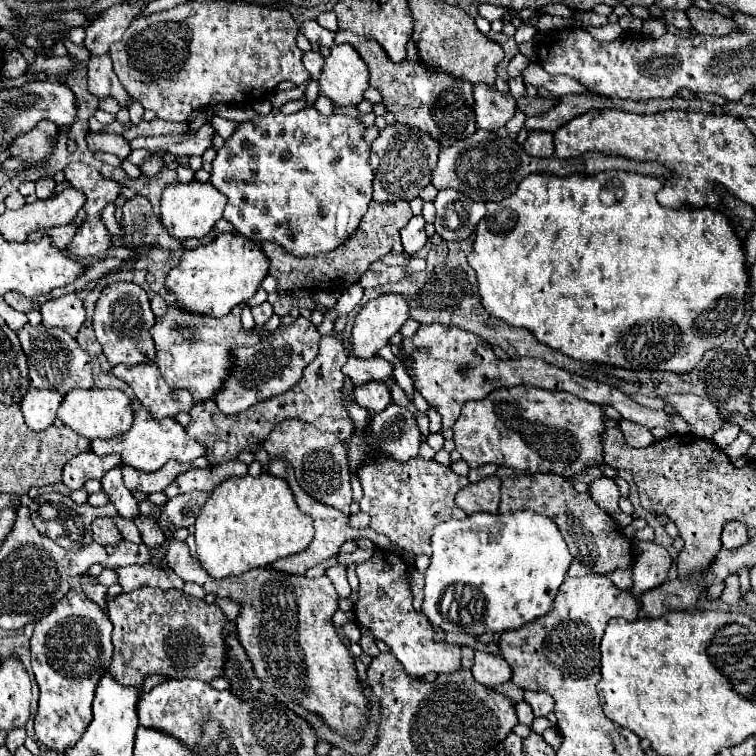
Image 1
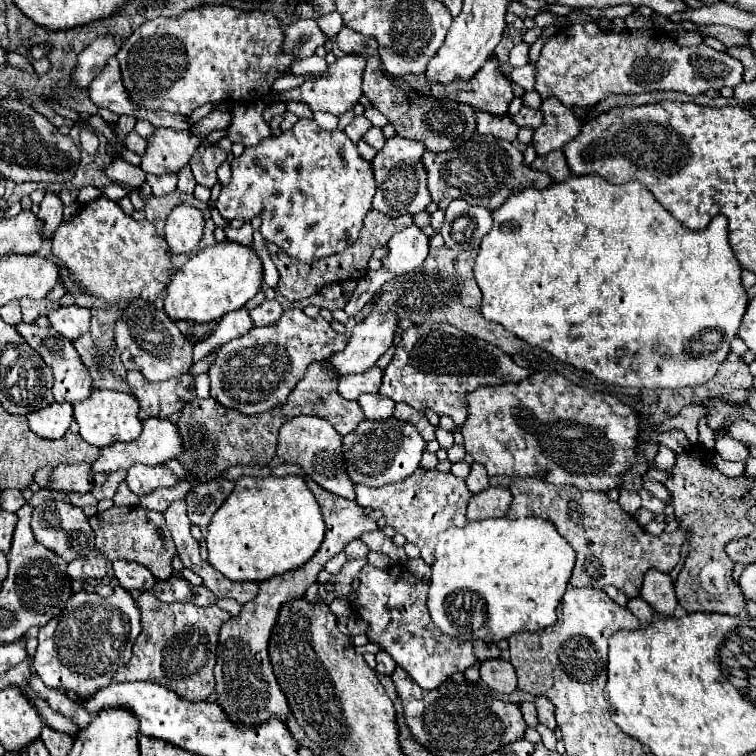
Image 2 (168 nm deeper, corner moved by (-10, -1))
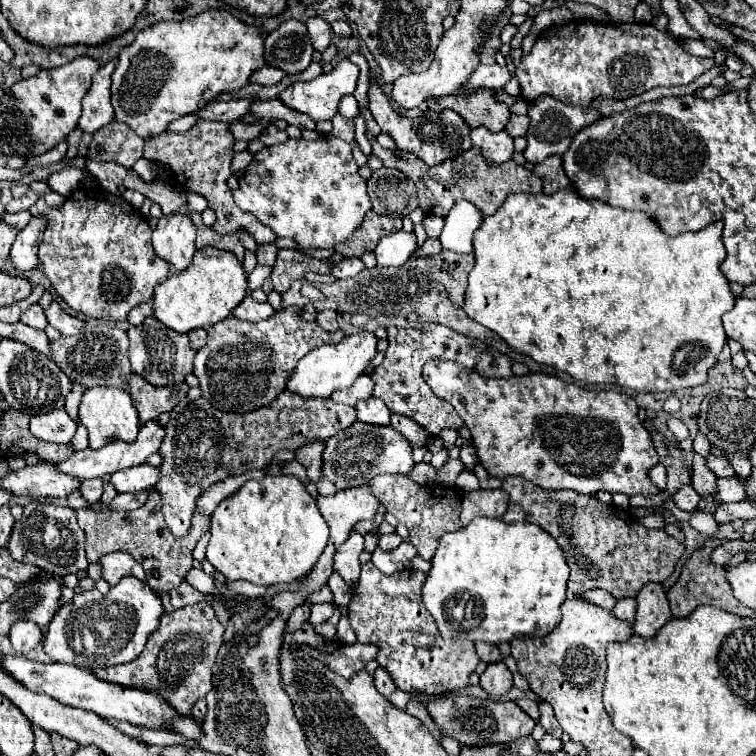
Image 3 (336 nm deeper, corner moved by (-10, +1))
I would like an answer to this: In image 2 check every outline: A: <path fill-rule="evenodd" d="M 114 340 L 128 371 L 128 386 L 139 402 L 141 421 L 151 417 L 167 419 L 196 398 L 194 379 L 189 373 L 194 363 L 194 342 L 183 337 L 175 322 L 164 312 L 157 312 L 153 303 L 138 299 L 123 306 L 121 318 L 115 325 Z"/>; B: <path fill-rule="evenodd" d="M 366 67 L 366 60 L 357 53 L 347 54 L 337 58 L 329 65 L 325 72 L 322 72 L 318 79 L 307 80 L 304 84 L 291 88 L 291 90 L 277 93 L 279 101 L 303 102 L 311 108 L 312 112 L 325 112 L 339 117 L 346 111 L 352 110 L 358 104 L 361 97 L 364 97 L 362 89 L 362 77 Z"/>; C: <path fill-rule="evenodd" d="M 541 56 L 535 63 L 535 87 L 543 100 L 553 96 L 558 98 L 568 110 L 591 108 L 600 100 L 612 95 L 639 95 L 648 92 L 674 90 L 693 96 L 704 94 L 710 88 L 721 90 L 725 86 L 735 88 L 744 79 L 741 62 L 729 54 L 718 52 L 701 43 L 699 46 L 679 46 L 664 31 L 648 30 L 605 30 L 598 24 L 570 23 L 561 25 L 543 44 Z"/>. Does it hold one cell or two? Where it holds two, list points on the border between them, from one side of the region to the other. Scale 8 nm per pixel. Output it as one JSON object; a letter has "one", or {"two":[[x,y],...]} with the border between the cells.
{"A":{"two":[[128,371],[136,370],[150,381],[169,379],[181,373],[188,373]]},"B":"one","C":"one"}

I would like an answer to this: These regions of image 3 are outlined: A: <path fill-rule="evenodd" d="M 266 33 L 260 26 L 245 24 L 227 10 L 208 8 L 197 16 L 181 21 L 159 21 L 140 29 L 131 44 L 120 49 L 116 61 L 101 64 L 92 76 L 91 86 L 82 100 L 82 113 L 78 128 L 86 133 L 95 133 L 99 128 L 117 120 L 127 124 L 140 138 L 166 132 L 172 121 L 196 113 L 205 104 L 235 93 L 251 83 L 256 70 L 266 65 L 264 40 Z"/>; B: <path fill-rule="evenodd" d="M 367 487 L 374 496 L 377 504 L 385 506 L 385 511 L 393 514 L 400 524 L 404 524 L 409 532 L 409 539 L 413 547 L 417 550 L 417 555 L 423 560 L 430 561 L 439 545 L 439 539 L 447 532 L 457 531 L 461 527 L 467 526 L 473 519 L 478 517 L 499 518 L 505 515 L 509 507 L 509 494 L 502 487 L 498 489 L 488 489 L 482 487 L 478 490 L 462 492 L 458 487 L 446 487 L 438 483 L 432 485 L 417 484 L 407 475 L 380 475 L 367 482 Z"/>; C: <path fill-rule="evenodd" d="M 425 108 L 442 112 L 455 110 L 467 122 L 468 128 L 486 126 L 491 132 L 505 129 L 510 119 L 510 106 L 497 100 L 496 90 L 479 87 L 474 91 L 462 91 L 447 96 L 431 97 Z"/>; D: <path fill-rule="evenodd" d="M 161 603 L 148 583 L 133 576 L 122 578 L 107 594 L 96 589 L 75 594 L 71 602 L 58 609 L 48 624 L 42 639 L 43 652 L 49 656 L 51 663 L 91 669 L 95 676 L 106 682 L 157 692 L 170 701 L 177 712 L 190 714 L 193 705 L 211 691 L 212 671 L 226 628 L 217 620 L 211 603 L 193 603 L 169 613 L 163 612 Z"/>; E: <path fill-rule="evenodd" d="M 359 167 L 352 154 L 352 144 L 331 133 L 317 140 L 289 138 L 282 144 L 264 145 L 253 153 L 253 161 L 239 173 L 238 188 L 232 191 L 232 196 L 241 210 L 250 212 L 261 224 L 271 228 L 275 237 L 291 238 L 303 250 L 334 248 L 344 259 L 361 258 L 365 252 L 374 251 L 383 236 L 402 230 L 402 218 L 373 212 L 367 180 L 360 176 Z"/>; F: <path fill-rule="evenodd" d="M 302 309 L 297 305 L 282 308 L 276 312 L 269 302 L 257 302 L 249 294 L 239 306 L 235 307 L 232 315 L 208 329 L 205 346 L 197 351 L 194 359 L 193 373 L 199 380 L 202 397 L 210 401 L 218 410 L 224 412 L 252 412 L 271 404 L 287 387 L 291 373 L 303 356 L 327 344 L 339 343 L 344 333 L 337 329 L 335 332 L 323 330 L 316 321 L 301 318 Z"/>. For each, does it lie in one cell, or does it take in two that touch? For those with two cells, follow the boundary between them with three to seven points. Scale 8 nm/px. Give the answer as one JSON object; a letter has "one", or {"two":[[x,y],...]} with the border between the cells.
{"A":{"two":[[116,61],[110,85],[110,103],[114,118]]},"B":{"two":[[464,493],[460,503],[461,511],[459,515],[462,526]]},"C":"one","D":{"two":[[164,612],[159,618],[158,626],[146,639],[143,649],[131,661],[90,668]]},"E":{"two":[[371,209],[363,216],[362,222],[348,237],[342,242],[337,243],[334,247]]},"F":{"two":[[275,310],[269,317],[259,321],[240,319],[231,315]]}}

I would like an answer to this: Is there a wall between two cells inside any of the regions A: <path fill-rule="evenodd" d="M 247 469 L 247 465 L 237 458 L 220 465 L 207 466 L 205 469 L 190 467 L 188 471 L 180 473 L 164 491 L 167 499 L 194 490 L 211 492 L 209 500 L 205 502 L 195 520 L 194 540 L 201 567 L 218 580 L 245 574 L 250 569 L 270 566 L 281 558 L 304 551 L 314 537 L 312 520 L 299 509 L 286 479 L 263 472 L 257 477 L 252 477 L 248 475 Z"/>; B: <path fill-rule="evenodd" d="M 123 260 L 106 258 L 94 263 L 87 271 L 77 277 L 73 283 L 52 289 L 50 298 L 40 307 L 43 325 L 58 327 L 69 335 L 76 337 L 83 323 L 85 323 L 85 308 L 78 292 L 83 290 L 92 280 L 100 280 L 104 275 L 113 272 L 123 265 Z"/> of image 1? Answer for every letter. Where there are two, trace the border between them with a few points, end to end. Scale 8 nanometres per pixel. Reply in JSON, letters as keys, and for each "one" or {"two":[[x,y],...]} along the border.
{"A":{"two":[[247,475],[230,476],[223,480],[212,492]]},"B":{"two":[[77,292],[67,292],[57,298],[50,298]]}}

